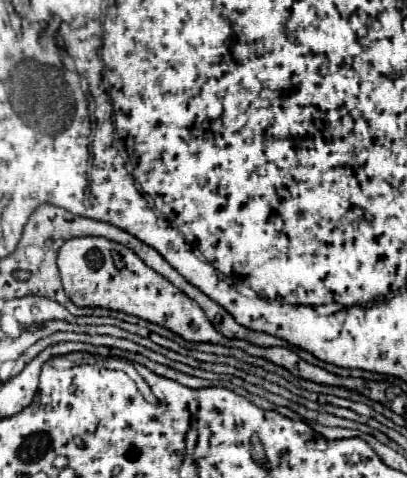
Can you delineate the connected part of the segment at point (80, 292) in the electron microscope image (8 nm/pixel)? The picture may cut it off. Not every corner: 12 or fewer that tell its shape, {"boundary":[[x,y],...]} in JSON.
{"boundary":[[105,237],[57,255],[77,307],[151,321],[187,341],[243,349],[321,385],[349,387],[283,347],[225,339],[201,307]]}

